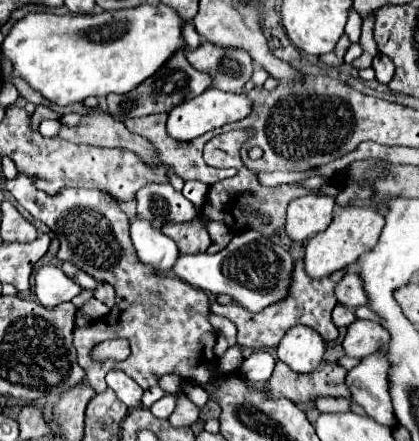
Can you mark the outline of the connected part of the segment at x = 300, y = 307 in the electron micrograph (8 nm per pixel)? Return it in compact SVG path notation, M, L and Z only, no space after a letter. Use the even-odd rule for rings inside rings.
M296 261L296 273L292 279L292 293L288 299L280 301L280 305L270 305L268 309L264 309L264 313L248 313L246 309L240 309L240 305L236 305L236 303L228 303L228 305L212 303L210 311L214 315L222 315L222 317L230 319L238 329L236 343L242 347L250 347L250 349L276 347L280 343L280 339L284 337L284 333L294 325L308 325L308 327L316 329L326 341L334 341L338 337L338 327L332 321L332 309L338 303L336 295L334 295L334 287L340 283L344 273L346 271L332 273L332 277L326 277L324 281L316 281L304 273L304 263Z

